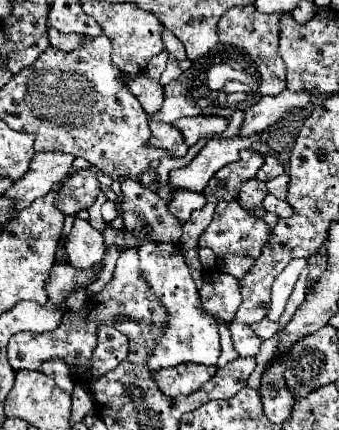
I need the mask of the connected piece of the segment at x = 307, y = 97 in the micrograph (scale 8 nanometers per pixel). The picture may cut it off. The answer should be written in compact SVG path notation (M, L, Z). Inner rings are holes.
M284 91L276 97L262 97L256 105L244 111L244 121L238 135L254 135L262 133L266 127L280 121L288 111L296 107L306 107L312 101L312 95L306 91Z

